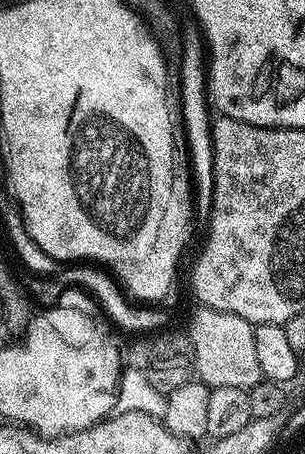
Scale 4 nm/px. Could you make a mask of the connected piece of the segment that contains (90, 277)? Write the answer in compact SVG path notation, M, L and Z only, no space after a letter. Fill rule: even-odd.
M72 264L64 269L61 269L58 276L51 278L34 278L31 279L32 282L27 283L26 289L29 293L29 297L32 298L33 303L43 309L51 309L53 306L59 305L61 303L61 298L65 288L70 286L78 286L88 293L92 294L97 302L100 304L104 315L114 326L115 324L124 332L138 332L137 334L153 334L165 331L169 326L167 326L171 313L168 310L160 311L150 304L136 305L132 303L127 295L123 292L123 289L116 282L115 278L110 275L106 270L90 265L90 264Z

